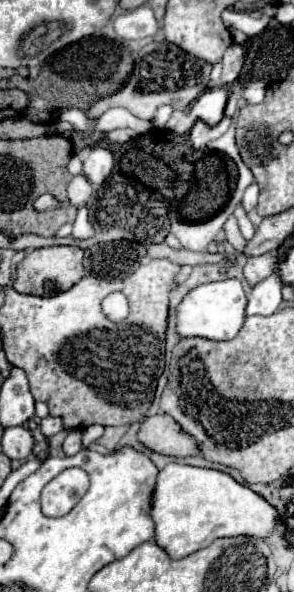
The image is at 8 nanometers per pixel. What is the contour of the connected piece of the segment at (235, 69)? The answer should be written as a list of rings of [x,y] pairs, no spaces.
[[[232,43],[230,49],[226,49],[224,59],[222,59],[222,85],[236,81],[242,71],[242,65],[244,65],[244,49]]]

